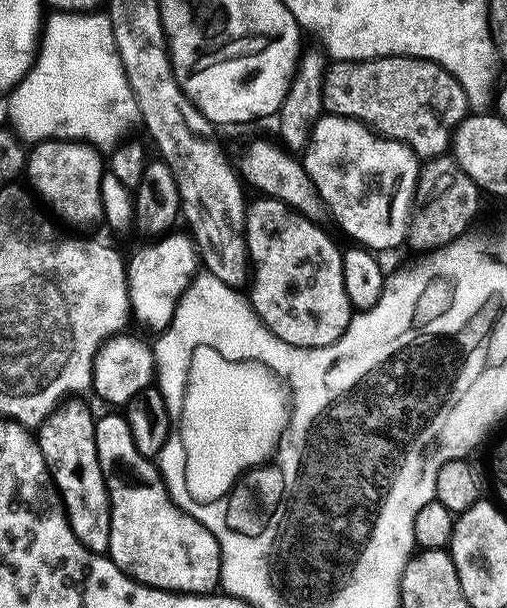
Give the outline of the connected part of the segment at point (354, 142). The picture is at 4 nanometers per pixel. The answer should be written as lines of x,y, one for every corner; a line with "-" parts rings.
326,113
315,120
300,162
306,168
307,177
316,185
318,196
322,198
323,208
342,226
346,234
354,238
355,244
375,253
383,253
382,251
390,251
397,243
403,242
403,228
394,227
390,210
394,207
394,198
401,191
413,192
414,186
418,183
420,159
412,148
378,134
358,119

